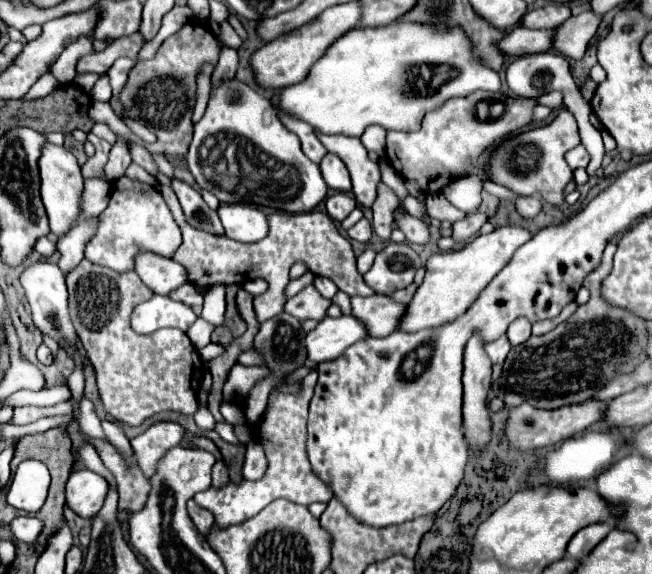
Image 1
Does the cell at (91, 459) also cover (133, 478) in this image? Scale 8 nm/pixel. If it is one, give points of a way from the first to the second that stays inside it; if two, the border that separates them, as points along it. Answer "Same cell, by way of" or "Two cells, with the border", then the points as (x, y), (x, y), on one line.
Two cells, with the border (93, 445), (97, 449), (104, 466), (116, 477), (117, 487)

